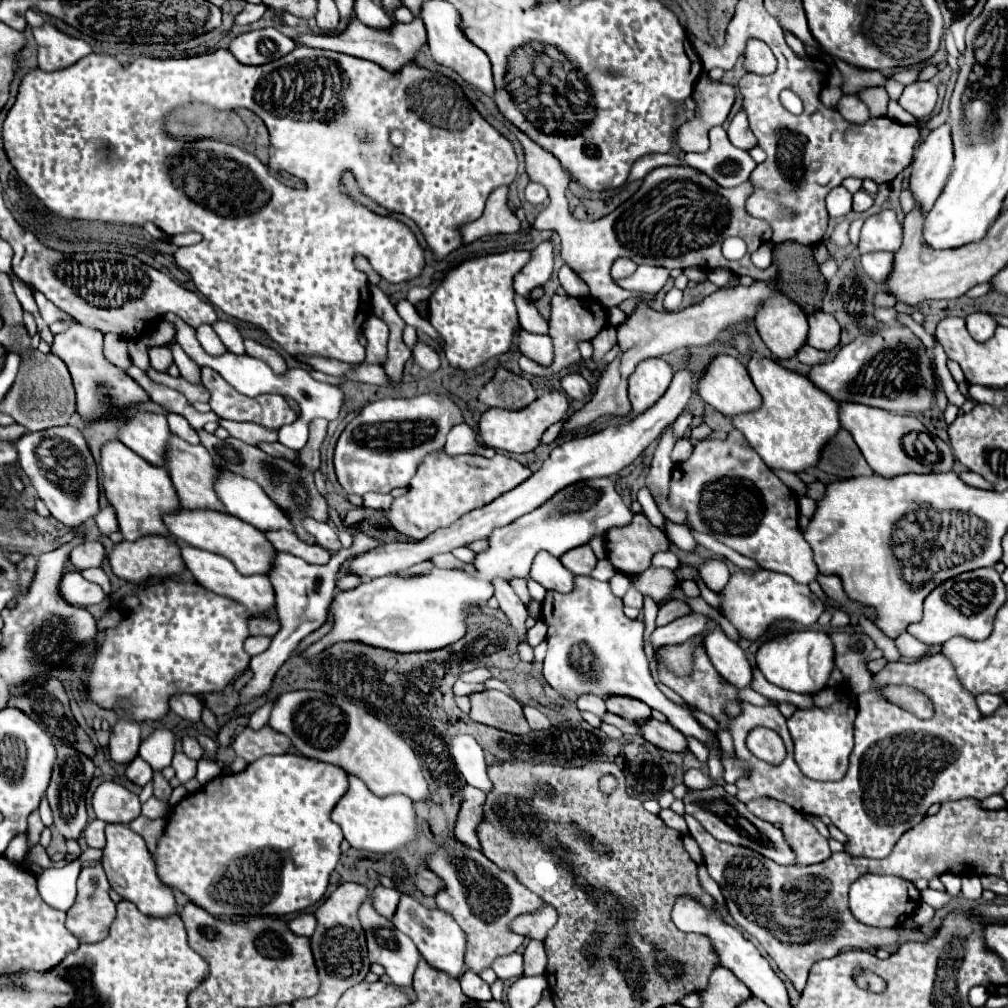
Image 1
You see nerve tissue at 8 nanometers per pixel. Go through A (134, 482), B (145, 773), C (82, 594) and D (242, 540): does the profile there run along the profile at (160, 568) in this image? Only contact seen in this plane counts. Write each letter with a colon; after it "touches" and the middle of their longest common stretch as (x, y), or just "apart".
A: touches (146, 534)
B: apart
C: apart
D: touches (176, 537)

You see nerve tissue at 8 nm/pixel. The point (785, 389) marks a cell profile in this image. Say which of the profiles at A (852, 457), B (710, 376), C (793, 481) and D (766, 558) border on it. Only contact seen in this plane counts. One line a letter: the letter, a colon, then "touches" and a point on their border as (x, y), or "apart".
A: touches (823, 445)
B: touches (757, 392)
C: touches (785, 470)
D: touches (752, 448)

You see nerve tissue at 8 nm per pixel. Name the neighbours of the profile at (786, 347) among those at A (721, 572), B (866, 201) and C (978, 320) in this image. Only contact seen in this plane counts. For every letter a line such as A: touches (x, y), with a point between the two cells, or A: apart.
A: apart
B: apart
C: apart

